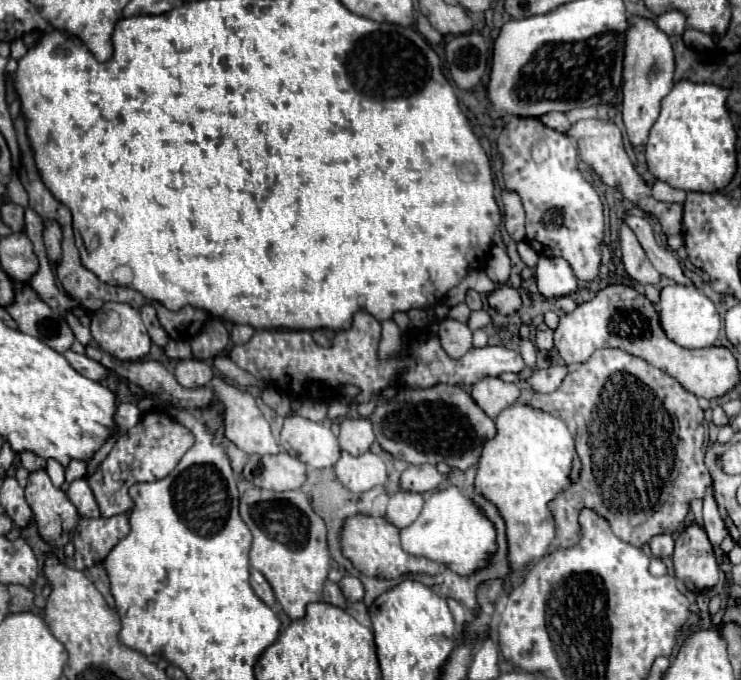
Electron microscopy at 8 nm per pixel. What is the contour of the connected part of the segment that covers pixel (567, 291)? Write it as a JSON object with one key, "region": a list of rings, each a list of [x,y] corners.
{"region":[[[540,257],[536,265],[536,283],[546,299],[572,295],[578,291],[578,279],[570,263],[562,257]]]}

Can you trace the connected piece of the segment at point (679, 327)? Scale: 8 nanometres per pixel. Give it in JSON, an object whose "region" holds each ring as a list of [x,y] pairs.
{"region":[[[668,285],[662,289],[660,293],[660,321],[662,327],[666,331],[666,335],[670,335],[670,339],[674,339],[674,343],[688,347],[688,349],[696,349],[696,347],[712,347],[718,333],[720,333],[720,315],[714,307],[714,303],[696,287],[678,287]]]}

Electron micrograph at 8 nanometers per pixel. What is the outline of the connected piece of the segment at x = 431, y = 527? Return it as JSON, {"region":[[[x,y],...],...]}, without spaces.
{"region":[[[454,485],[434,491],[432,497],[424,503],[420,517],[412,525],[400,531],[400,539],[402,539],[402,549],[406,553],[442,563],[462,577],[468,577],[478,569],[488,567],[490,557],[496,553],[494,523],[470,497],[466,497]]]}

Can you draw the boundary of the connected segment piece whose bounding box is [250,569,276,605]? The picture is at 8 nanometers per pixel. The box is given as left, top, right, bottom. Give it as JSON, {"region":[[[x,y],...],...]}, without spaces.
{"region":[[[256,569],[250,571],[250,585],[252,585],[254,593],[256,593],[266,605],[274,605],[274,603],[276,603],[274,591],[272,591],[270,583],[264,579],[264,575],[262,575],[260,571],[256,571]]]}

